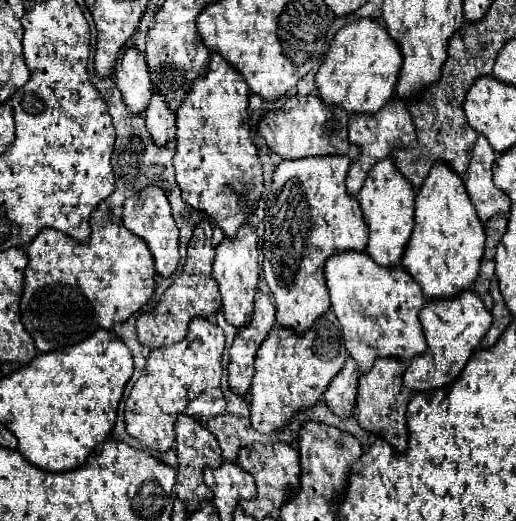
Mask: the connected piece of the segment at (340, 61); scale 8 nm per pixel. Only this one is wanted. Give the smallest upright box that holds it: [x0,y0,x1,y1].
[316,18,402,114]

